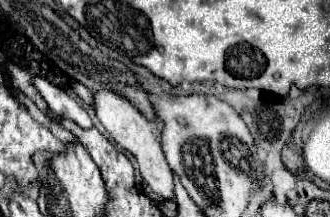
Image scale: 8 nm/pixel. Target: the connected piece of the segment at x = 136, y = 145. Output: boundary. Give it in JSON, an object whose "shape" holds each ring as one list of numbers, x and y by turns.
{"shape":[[95,92,95,112,97,112,97,118,101,120,103,128,115,138,115,142,137,158,143,184,149,186,155,194,159,194,163,200,173,200,173,196,175,196,173,172,167,166,167,160,163,156,163,148,161,148,161,140,159,140,161,128,155,122,145,120,133,104,129,104,125,98,121,98,115,92]]}

